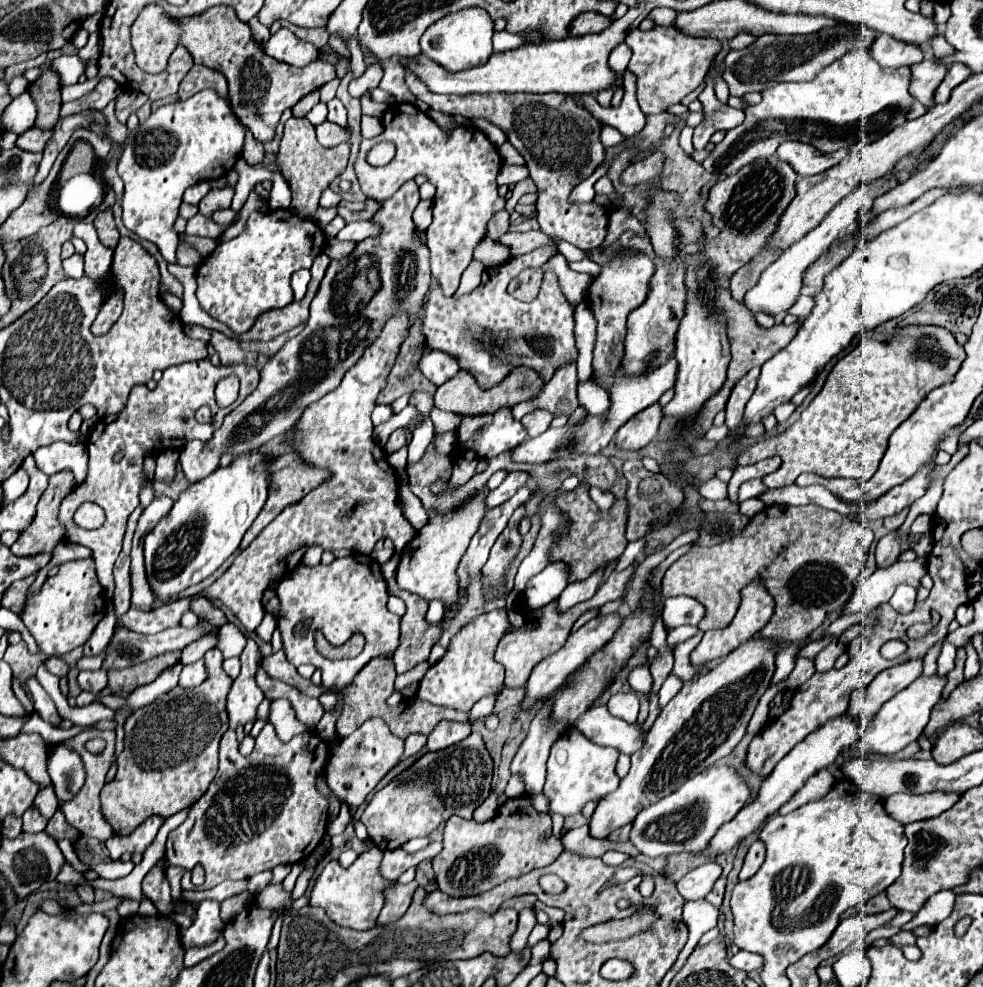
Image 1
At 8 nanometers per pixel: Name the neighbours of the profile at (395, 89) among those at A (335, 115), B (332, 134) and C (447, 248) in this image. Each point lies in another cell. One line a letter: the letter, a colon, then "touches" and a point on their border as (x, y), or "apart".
A: apart
B: apart
C: touches (405, 102)

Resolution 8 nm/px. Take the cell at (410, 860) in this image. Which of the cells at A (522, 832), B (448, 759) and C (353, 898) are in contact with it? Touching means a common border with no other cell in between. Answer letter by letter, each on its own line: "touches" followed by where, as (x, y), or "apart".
A: touches (439, 852)
B: touches (392, 849)
C: touches (380, 873)

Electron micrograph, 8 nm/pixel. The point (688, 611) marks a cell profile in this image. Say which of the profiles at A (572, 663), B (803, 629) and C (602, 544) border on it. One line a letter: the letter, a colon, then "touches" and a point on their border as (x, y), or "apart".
A: apart
B: touches (693, 599)
C: apart

